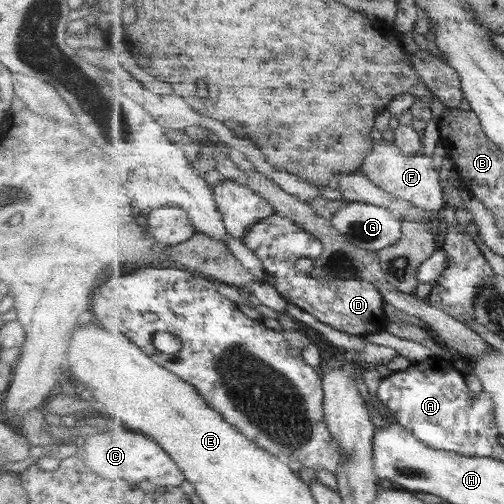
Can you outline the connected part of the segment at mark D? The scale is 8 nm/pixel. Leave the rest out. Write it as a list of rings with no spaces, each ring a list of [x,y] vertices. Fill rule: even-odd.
[[[275,213],[253,226],[242,242],[262,261],[264,276],[283,298],[315,316],[319,322],[349,335],[365,336],[386,331],[389,323],[383,310],[386,302],[375,284],[360,278],[315,278],[295,268],[299,258],[319,258],[325,248],[319,238],[294,220]]]

